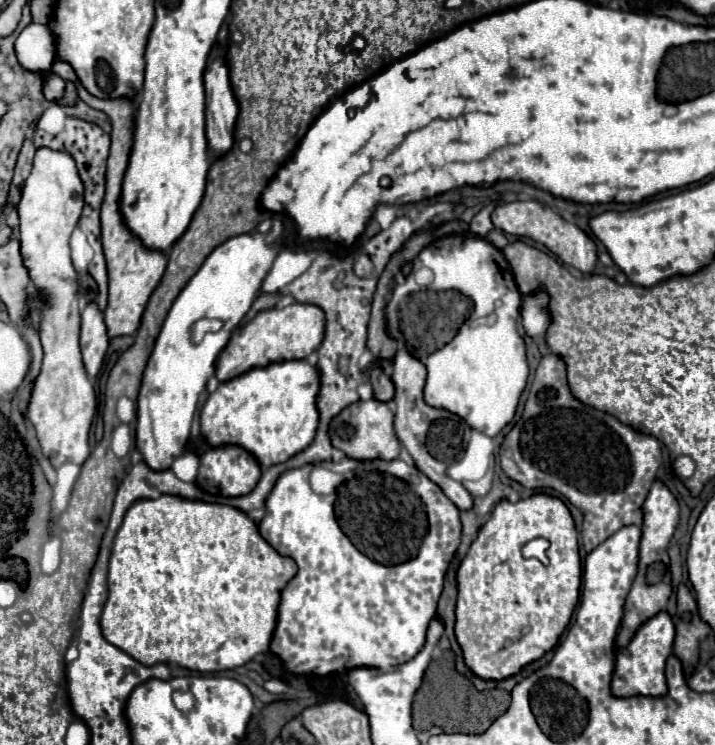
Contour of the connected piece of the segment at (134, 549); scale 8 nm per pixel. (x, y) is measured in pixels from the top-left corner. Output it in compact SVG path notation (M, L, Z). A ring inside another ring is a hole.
M163 495L159 499L143 499L137 501L129 507L125 513L123 525L117 531L111 559L109 559L109 599L105 603L103 615L101 615L101 631L103 637L137 659L143 665L157 665L157 663L175 663L191 671L201 671L201 673L215 673L215 671L225 671L225 669L235 669L251 661L257 653L267 651L275 621L277 621L277 605L281 597L281 589L287 585L287 581L297 573L295 561L281 557L275 553L275 549L259 535L257 525L239 509L229 507L229 505L217 505L217 503L201 503L201 501L187 501L181 497L173 495Z

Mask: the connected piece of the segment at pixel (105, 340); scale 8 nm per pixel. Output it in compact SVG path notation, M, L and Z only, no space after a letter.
M89 303L85 311L81 313L81 355L83 355L83 365L89 375L89 379L95 379L97 373L101 371L107 347L109 347L109 337L105 331L103 323L103 313L99 311L97 303Z

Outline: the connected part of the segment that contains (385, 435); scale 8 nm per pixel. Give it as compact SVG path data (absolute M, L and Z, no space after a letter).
M369 399L369 401L357 401L343 409L337 417L333 417L329 425L329 439L331 445L341 449L347 457L359 459L359 461L371 461L371 459L395 459L399 455L399 441L393 431L393 413L387 407L387 403Z

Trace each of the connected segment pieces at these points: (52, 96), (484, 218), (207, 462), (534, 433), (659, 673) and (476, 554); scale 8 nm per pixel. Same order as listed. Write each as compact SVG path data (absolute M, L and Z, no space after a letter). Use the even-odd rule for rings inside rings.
M51 73L51 81L47 81L47 99L49 101L59 101L63 97L63 79L59 75Z
M491 202L472 219L469 224L469 232L471 234L485 237L489 231L494 229L494 225L489 214L491 214L496 204L497 202Z
M227 445L227 447L215 447L215 449L207 449L201 455L201 465L199 465L199 473L195 477L195 485L211 495L221 495L221 497L241 497L251 493L251 489L257 485L259 481L259 473L261 467L259 463L251 457L251 453L247 453L241 447L235 445Z
M545 355L541 359L523 407L523 415L515 423L513 431L507 435L505 445L511 447L511 457L507 451L501 451L499 463L509 479L521 483L527 489L551 487L559 491L565 499L569 499L575 507L583 505L583 499L591 499L587 501L587 505L583 505L585 519L581 529L581 539L587 553L591 553L597 545L601 545L607 537L611 537L621 527L641 525L643 521L641 505L661 465L661 443L651 435L635 433L631 427L623 425L609 413L579 403L567 387L565 363L557 355Z
M657 613L649 621L645 621L631 643L615 653L615 669L613 669L613 681L611 681L611 693L615 697L663 697L667 693L665 685L665 661L671 655L675 637L675 627L671 623L671 617L667 613Z
M537 493L529 499L507 503L501 501L491 519L483 525L469 553L457 569L457 605L455 605L455 637L463 651L463 661L481 679L503 681L517 675L525 665L541 659L555 647L561 633L567 629L571 615L579 601L581 587L581 557L579 541L573 517L565 503L557 497ZM543 537L551 543L549 565L541 565L537 559L525 559L521 549L531 541Z

